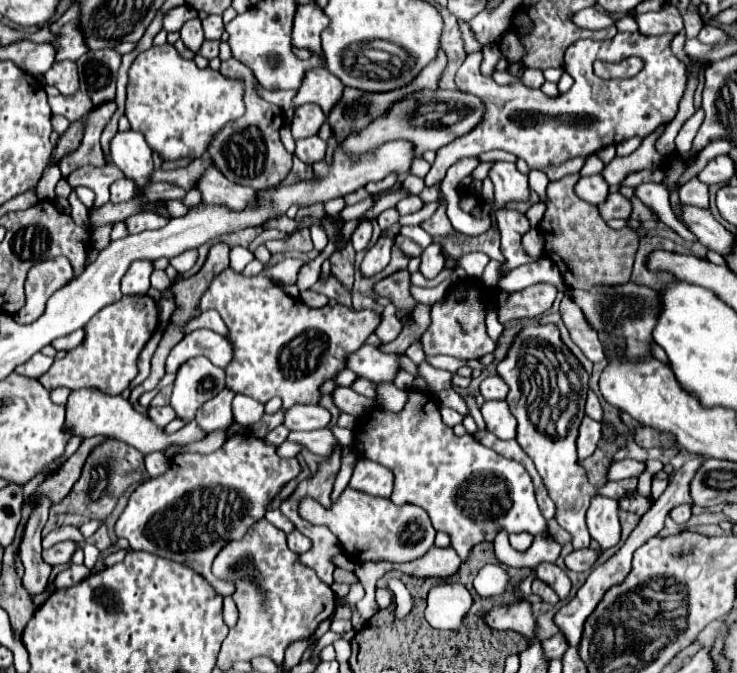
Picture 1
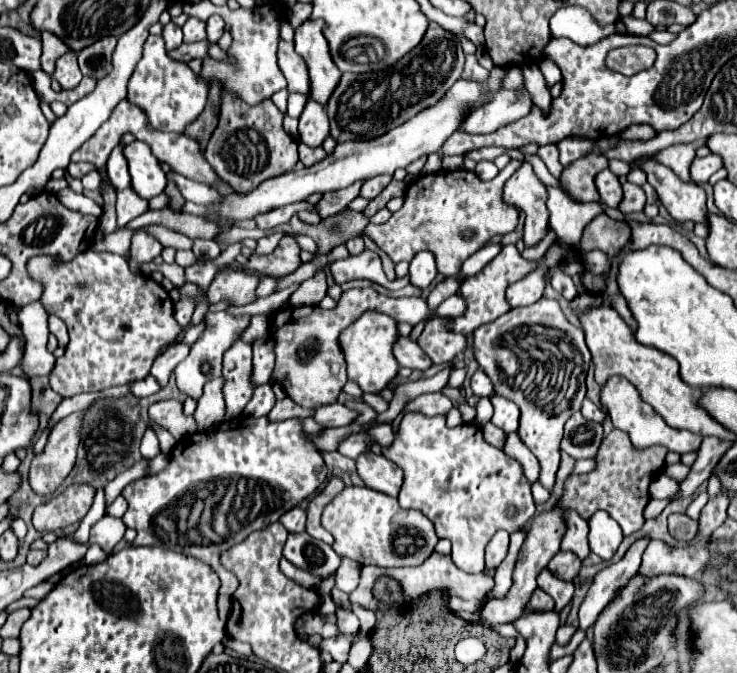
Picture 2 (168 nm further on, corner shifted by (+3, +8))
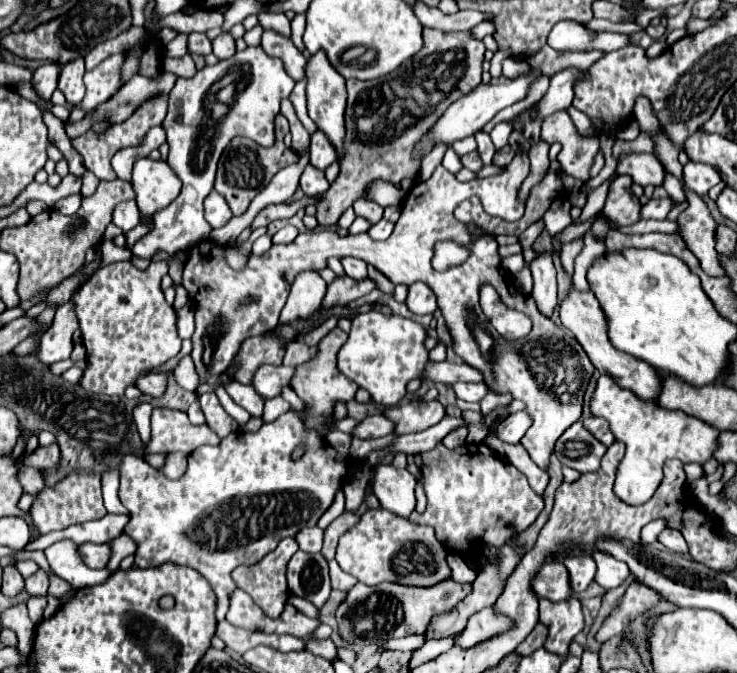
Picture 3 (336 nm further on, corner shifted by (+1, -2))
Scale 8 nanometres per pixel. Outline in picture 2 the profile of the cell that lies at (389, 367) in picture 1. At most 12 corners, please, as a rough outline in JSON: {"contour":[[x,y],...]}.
{"contour":[[398,338],[392,346],[400,368],[426,370],[432,360],[416,342]]}

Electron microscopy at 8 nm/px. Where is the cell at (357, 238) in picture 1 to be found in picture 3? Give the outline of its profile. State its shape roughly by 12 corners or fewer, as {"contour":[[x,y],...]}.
{"contour":[[358,258],[342,260],[344,272],[366,280],[366,264]]}

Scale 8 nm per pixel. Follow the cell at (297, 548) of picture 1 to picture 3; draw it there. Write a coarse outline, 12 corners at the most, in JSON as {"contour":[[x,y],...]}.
{"contour":[[298,550],[288,564],[292,594],[322,608],[330,596],[324,556]]}

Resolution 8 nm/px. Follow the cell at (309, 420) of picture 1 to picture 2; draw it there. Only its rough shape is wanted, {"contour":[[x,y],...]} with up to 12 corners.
{"contour":[[342,404],[316,406],[320,426],[348,426],[356,418]]}

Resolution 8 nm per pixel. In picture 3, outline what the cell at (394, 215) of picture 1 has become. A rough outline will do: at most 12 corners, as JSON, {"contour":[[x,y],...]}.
{"contour":[[382,218],[368,230],[374,240],[386,240],[394,224]]}

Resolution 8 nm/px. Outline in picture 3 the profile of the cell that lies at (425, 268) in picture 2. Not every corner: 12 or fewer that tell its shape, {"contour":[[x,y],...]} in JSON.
{"contour":[[424,282],[408,286],[406,306],[412,314],[434,314],[436,296]]}

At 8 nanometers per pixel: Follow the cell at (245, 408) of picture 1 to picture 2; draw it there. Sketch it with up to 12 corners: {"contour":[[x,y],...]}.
{"contour":[[270,384],[258,386],[246,416],[266,416],[276,398]]}

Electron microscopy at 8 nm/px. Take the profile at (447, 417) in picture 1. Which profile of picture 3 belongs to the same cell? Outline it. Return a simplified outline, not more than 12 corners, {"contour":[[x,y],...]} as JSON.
{"contour":[[438,400],[384,410],[396,434],[422,432],[446,416]]}

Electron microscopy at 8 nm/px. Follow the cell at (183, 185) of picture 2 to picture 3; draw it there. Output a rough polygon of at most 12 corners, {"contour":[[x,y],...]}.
{"contour":[[216,190],[204,202],[206,220],[220,228],[232,218],[226,200]]}

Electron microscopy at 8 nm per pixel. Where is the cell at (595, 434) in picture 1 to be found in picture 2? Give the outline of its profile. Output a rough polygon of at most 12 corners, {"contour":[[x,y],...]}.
{"contour":[[576,412],[560,448],[572,458],[596,456],[602,424]]}

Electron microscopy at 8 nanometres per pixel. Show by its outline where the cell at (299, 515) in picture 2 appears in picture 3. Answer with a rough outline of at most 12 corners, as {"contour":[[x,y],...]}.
{"contour":[[302,528],[296,536],[300,550],[322,550],[322,530]]}

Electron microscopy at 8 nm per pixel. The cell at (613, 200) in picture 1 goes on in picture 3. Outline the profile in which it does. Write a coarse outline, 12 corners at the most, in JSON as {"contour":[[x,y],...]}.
{"contour":[[666,196],[642,206],[642,218],[664,220],[676,202]]}

